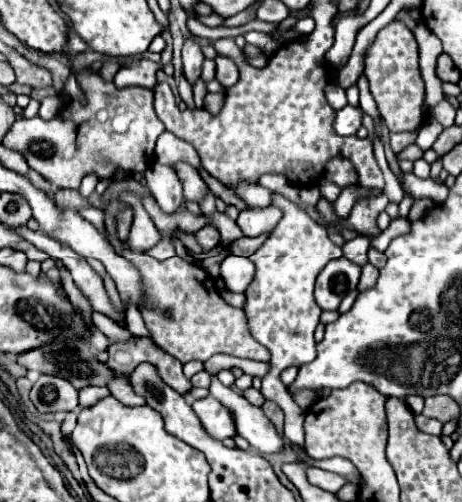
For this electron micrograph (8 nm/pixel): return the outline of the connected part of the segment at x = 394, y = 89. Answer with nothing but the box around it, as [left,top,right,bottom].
[363,20,425,132]

